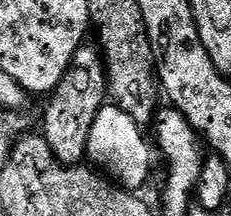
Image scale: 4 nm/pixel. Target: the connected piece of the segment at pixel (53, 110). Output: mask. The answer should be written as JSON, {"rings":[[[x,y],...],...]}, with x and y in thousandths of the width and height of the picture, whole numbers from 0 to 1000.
{"rings":[[[381,208],[338,218],[277,366],[242,394],[190,509],[182,634],[199,667],[216,667],[216,704],[234,704],[273,769],[338,769],[377,736],[390,593],[407,593],[407,556],[472,449],[468,333],[450,319],[446,264],[411,208]]]}

